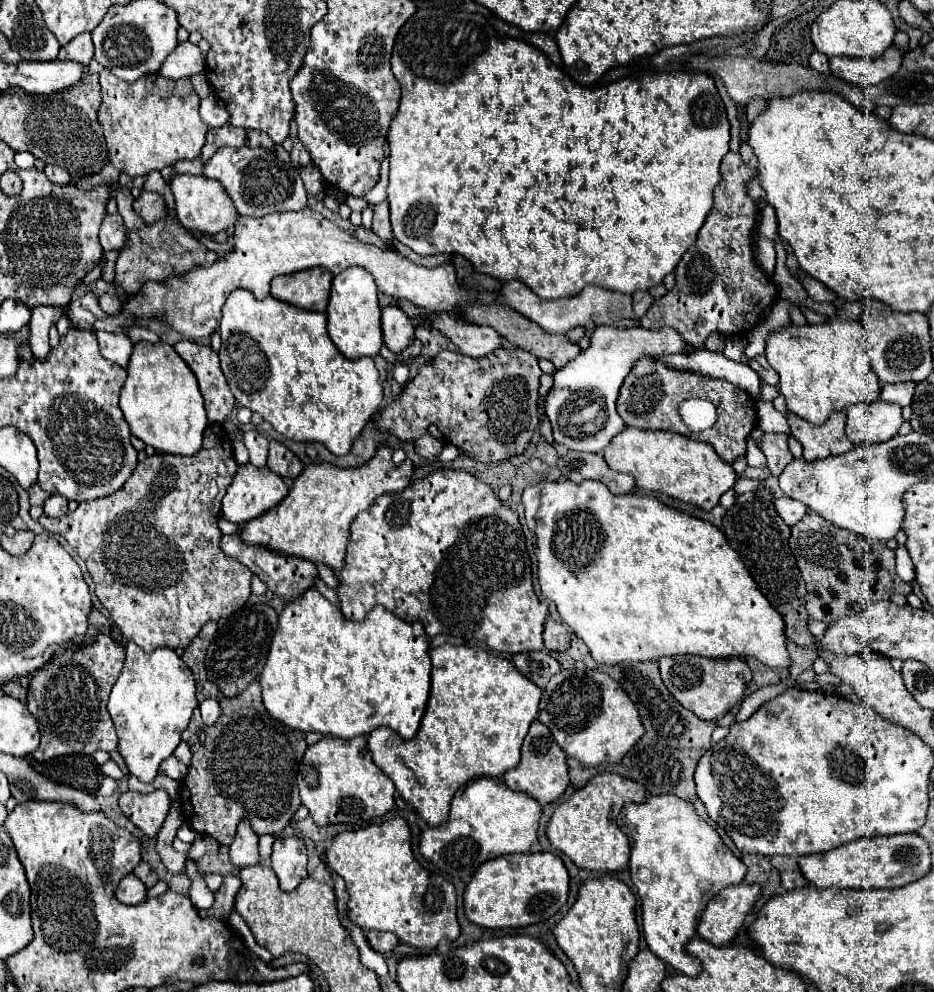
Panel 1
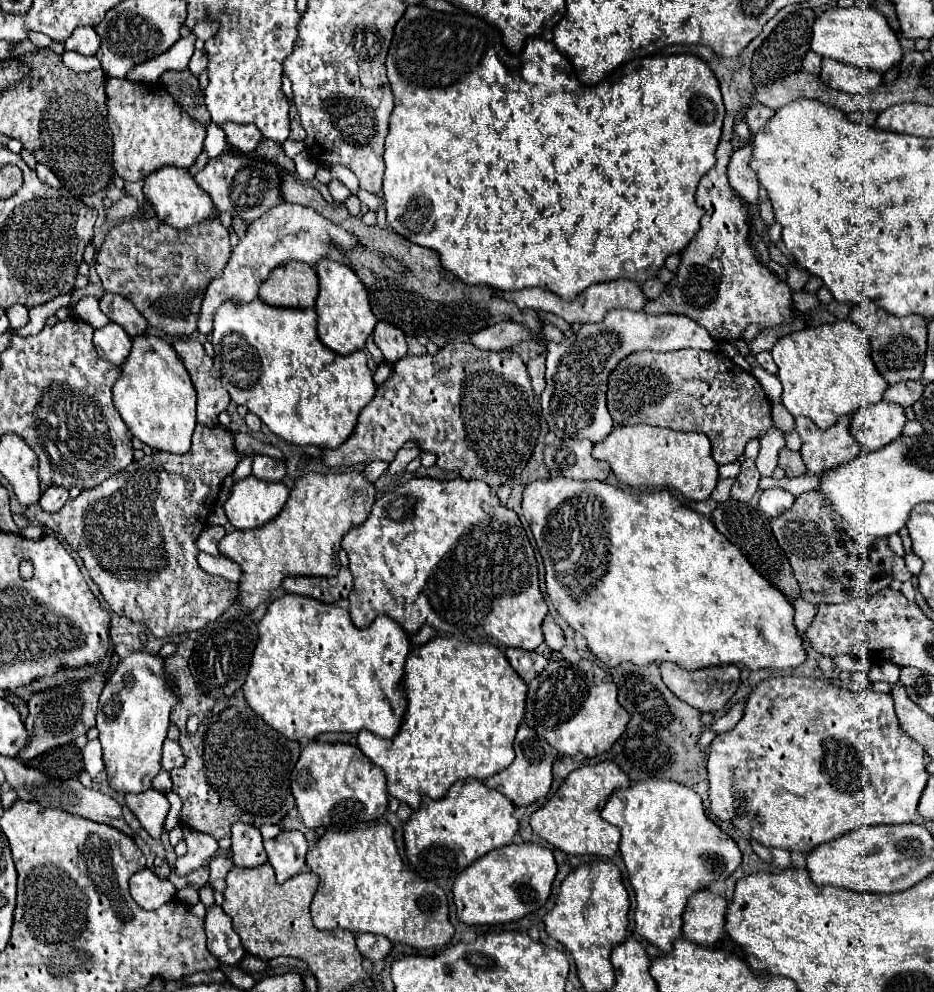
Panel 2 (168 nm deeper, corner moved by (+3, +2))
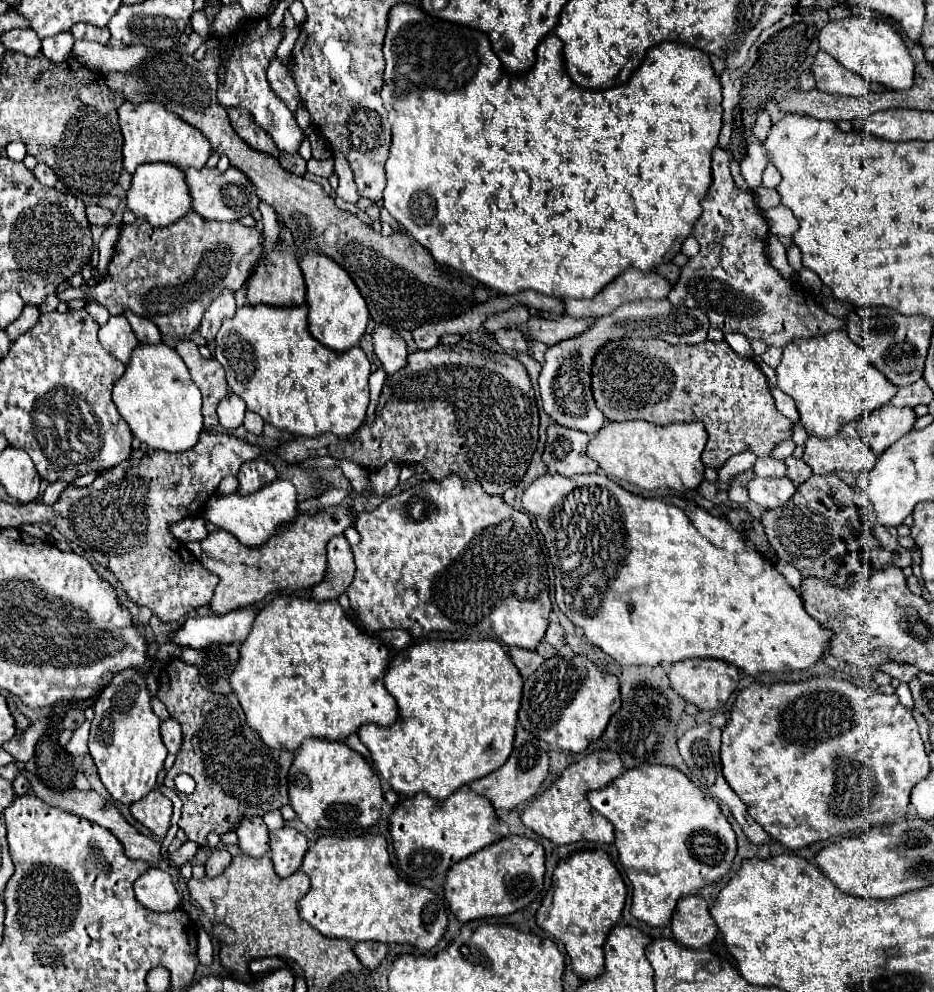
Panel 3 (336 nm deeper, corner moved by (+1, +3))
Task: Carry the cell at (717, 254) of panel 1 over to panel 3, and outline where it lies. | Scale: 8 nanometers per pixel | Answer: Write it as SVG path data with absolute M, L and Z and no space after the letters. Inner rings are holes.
M716 147L712 153L712 183L706 191L706 197L702 199L702 209L704 213L698 217L692 231L696 241L700 243L700 253L682 267L678 283L668 293L668 301L672 305L680 303L690 309L692 307L702 309L708 315L710 325L720 329L724 335L732 331L742 333L748 339L764 341L768 347L784 347L786 343L800 337L814 337L820 333L830 333L846 327L842 319L832 317L822 307L818 307L816 299L808 291L802 291L802 289L796 291L796 287L784 281L784 277L768 263L764 253L768 225L760 215L754 197L748 193L742 193L734 185L734 179L730 175L730 153L722 147Z

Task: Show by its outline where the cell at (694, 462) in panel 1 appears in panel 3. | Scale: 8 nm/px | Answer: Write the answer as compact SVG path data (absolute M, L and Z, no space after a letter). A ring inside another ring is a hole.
M622 421L606 423L594 439L590 439L588 455L598 461L600 469L608 477L626 479L642 489L670 487L676 491L698 489L704 481L704 463L700 459L708 441L708 433L702 423L672 423L654 425L646 421Z

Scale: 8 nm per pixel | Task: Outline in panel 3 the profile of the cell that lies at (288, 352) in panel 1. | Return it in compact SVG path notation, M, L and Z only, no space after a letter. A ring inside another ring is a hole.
M246 303L244 307L240 307L236 311L234 317L230 319L224 319L218 335L216 335L216 343L214 343L214 357L220 361L220 365L224 367L226 371L226 381L228 381L228 387L234 395L238 395L240 399L244 399L248 411L254 411L258 413L266 423L282 429L282 431L288 431L292 435L308 435L308 437L318 437L322 433L334 433L336 437L348 437L352 435L366 419L366 409L368 409L368 377L370 377L370 361L366 357L366 353L360 349L360 347L354 347L352 349L352 355L350 357L340 357L338 353L334 353L332 349L324 347L320 341L316 341L310 331L308 331L308 305L302 305L302 307L272 307L272 305L250 305Z

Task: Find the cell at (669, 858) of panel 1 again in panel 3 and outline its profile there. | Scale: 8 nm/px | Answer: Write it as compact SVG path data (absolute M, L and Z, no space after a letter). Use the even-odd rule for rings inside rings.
M642 765L624 771L614 783L588 795L590 805L610 819L616 831L616 849L626 877L632 883L632 915L650 927L670 925L678 899L698 893L702 887L724 877L736 857L736 833L714 799L706 797L682 771L664 765Z

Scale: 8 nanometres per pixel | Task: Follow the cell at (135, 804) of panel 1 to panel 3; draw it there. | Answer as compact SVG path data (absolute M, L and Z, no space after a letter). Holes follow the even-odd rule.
M158 789L150 791L144 799L134 801L130 805L130 811L134 819L138 819L142 825L146 825L156 837L164 837L170 829L170 817L172 817L172 801L162 795Z

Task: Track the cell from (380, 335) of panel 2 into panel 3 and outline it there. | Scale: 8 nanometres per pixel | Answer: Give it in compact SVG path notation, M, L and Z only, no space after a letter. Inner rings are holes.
M378 325L372 337L374 337L374 353L380 359L382 369L388 375L400 371L406 365L406 357L408 357L406 341L402 339L402 335L388 325Z

